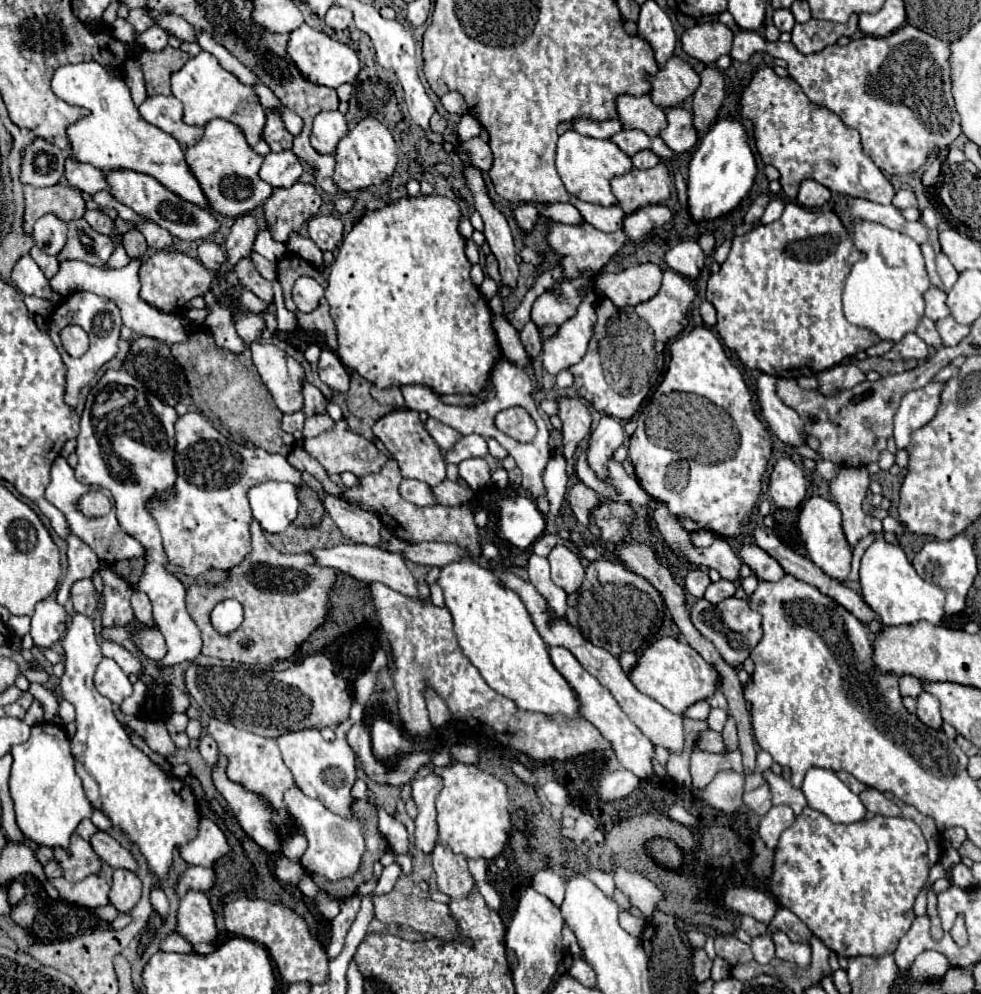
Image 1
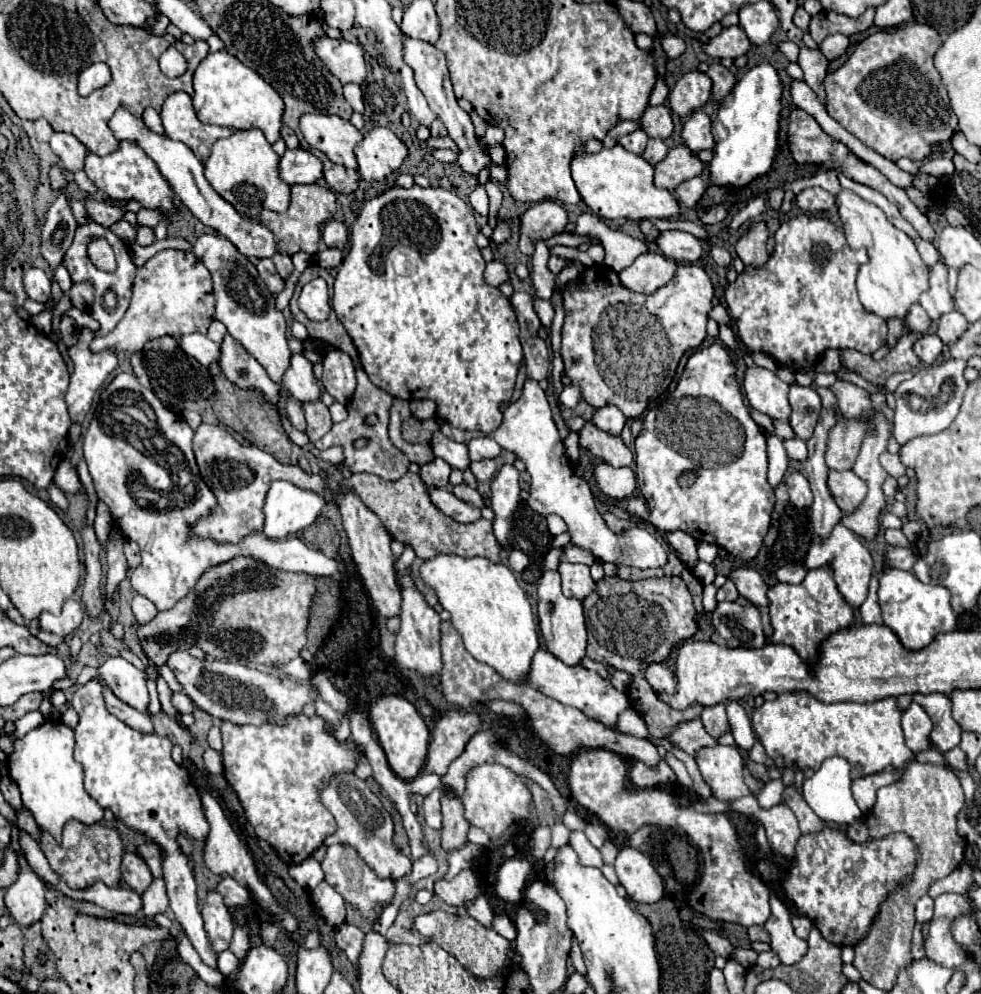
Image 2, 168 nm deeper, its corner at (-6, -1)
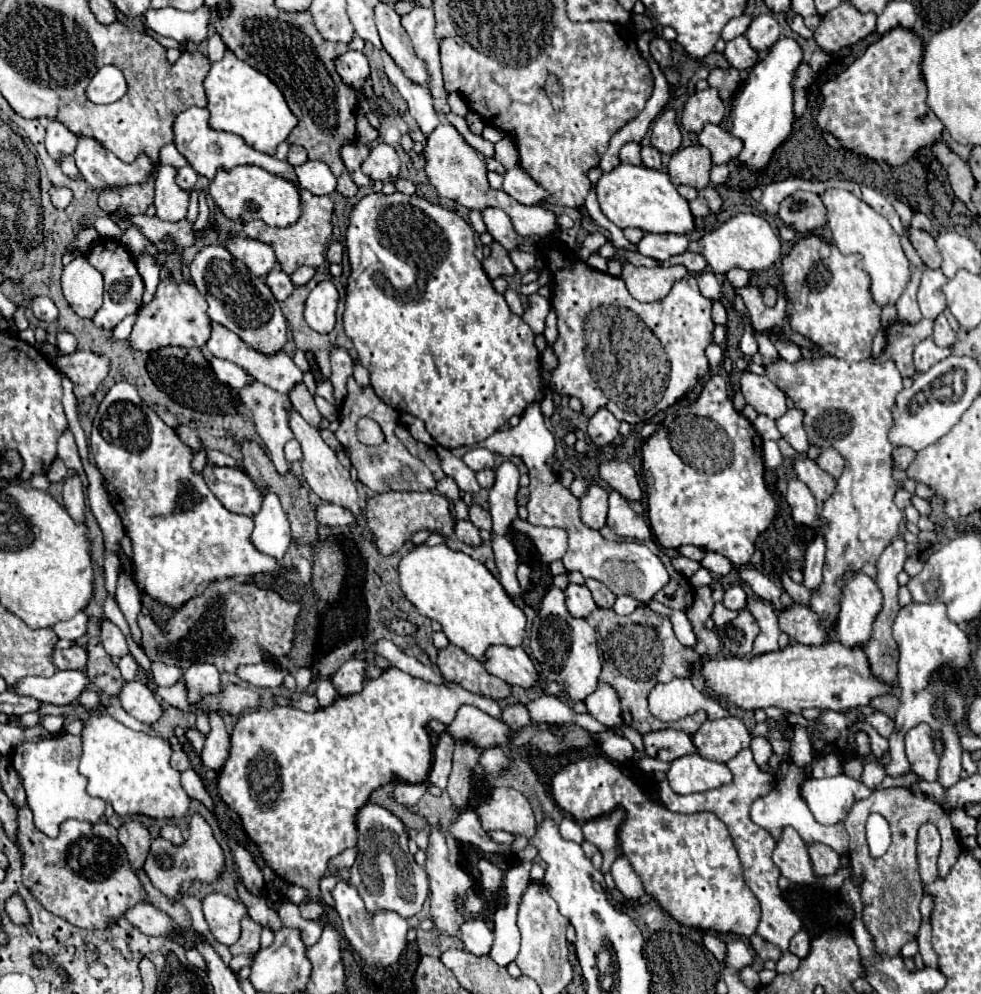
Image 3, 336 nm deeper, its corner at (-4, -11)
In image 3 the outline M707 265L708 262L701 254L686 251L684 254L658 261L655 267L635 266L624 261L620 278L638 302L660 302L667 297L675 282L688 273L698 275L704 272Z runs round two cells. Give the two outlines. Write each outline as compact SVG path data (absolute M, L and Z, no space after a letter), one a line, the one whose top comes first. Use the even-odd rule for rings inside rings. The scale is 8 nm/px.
M686 251L684 254L672 256L664 261L658 261L659 267L670 267L676 265L683 265L687 268L688 273L698 275L705 271L708 262L705 258L696 252Z
M624 261L620 278L635 300L641 303L653 303L667 297L675 282L687 274L688 270L683 265L643 267Z

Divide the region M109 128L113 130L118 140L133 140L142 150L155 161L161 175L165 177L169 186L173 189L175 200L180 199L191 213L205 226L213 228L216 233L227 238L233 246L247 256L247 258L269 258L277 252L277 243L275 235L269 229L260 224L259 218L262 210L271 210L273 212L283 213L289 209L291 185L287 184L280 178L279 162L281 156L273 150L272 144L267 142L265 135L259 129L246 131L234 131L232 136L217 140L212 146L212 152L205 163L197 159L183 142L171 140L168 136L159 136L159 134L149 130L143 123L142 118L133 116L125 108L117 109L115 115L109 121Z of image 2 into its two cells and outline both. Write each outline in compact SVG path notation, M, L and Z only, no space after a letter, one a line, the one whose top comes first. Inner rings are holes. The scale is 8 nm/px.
M125 108L117 109L117 112L109 121L109 128L113 130L113 135L118 140L133 140L134 143L137 143L138 147L141 147L155 161L161 175L165 177L169 186L173 189L175 200L180 199L199 221L227 238L241 254L244 254L247 258L271 259L273 254L277 252L275 235L263 224L260 224L257 218L251 219L247 216L241 216L232 204L223 200L213 190L211 184L205 178L204 163L201 163L201 160L197 159L193 151L185 146L183 142L171 140L166 135L159 136L145 126L142 118L133 116L133 113L125 110Z
M259 129L246 131L234 131L232 136L217 140L212 146L209 159L204 163L205 178L211 184L213 190L226 202L233 205L233 208L247 218L259 218L262 210L283 213L289 209L291 185L280 178L279 162L281 156L273 150L272 144L267 142L265 135Z

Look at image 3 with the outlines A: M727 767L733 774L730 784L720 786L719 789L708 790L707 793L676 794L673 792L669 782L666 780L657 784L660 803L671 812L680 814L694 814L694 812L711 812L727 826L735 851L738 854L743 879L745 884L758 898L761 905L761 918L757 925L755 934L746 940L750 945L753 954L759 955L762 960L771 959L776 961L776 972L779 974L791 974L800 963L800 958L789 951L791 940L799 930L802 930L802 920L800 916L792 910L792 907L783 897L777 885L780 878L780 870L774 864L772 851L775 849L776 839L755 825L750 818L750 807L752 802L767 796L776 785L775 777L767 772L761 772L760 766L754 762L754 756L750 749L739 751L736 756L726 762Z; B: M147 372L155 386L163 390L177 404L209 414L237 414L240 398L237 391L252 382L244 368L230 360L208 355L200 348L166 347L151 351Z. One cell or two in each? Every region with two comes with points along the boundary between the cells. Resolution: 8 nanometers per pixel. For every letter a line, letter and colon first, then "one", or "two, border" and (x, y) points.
A: two, border (755, 933), (773, 943), (780, 950), (778, 961)
B: two, border (207, 354), (206, 361), (211, 372), (220, 381), (236, 391)

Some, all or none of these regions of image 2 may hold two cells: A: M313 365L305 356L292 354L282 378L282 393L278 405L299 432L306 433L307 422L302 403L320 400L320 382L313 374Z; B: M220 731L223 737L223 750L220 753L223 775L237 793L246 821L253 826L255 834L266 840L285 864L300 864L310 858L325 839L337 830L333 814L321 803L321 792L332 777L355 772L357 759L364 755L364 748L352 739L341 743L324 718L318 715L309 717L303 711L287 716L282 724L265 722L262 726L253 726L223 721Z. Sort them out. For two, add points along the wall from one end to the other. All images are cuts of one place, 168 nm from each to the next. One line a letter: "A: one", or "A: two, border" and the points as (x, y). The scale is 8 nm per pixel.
A: two, border (282, 387), (290, 395), (302, 402)
B: one

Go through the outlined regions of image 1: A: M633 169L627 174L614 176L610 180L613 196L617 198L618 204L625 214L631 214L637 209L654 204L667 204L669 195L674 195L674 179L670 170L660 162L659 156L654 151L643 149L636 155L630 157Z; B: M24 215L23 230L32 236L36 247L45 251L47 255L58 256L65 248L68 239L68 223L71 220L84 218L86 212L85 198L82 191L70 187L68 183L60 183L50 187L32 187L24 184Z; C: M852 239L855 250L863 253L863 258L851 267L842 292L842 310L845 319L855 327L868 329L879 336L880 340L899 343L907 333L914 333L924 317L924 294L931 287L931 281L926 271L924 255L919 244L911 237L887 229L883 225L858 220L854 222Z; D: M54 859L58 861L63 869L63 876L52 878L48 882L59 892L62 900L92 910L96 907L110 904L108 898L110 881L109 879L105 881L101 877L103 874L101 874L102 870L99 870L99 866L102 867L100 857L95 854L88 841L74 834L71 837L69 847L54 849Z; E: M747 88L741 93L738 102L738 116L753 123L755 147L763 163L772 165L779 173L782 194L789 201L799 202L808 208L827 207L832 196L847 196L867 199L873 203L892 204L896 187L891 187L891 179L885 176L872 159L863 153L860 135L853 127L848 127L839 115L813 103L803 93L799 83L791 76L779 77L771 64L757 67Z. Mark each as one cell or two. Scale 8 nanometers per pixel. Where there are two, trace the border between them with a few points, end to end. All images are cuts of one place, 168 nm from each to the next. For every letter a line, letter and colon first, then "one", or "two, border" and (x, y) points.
A: two, border (659, 161), (651, 168), (633, 169)
B: two, border (67, 224), (53, 213), (45, 214), (34, 223), (32, 236)
C: one
D: two, border (100, 873), (89, 874), (77, 882), (62, 876)
E: two, border (832, 195), (820, 182), (812, 178), (806, 178), (800, 184), (795, 200)

